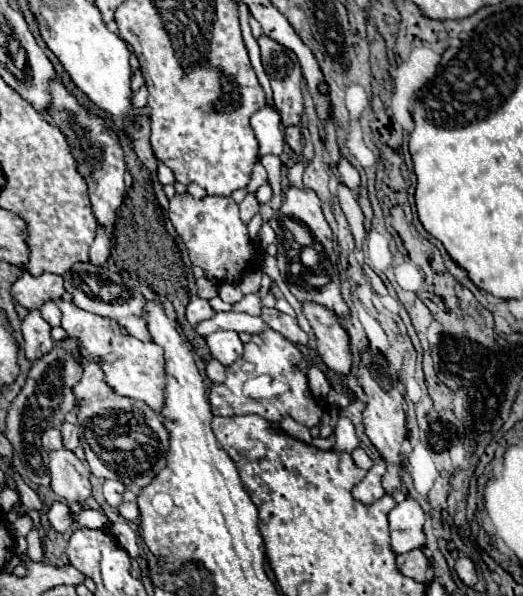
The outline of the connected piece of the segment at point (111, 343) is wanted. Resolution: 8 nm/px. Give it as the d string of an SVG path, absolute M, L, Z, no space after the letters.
M58 299L56 305L62 311L62 329L68 333L68 337L78 341L82 357L94 361L102 369L104 381L118 395L140 399L158 413L160 407L164 407L164 397L162 397L164 357L162 357L162 347L156 347L154 343L142 343L138 339L132 339L120 325L112 323L112 319L104 319L104 317L92 315L88 311L80 311L72 301L66 303L66 301Z

